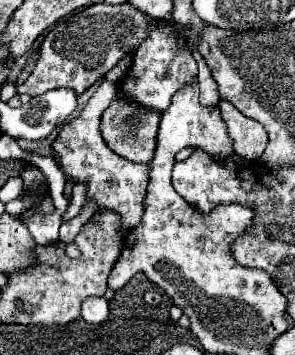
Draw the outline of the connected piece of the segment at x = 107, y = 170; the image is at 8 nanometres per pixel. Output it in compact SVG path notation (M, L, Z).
M104 79L96 89L96 93L92 95L92 99L88 101L88 105L82 109L82 113L62 127L62 131L54 141L54 149L56 149L56 159L60 169L66 175L72 175L74 181L86 181L88 197L96 199L100 209L108 207L118 211L122 215L124 229L130 231L136 225L136 221L140 221L142 217L142 201L148 183L148 165L130 163L128 159L116 155L102 139L100 117L104 109L108 109L108 105L114 101L114 97L116 97L116 85Z

